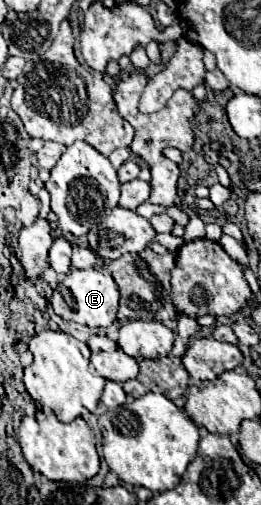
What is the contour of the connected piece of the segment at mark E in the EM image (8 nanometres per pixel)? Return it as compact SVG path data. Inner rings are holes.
M73 268L59 284L59 288L53 292L51 304L55 314L61 316L63 320L73 320L89 328L103 328L103 326L111 326L117 320L119 288L113 276L107 272L99 272L95 268L87 268L87 270Z

